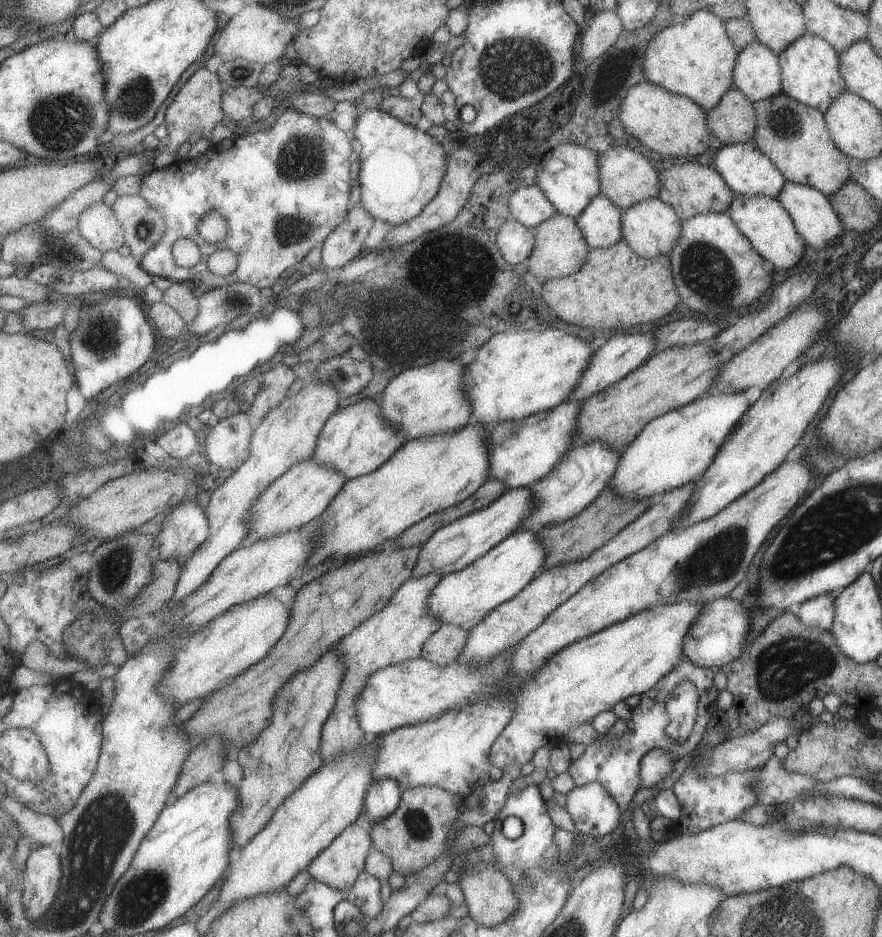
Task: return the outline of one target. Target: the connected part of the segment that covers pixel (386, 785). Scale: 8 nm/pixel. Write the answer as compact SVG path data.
M393 778L375 780L370 786L366 799L366 818L370 824L387 820L402 804L404 789Z

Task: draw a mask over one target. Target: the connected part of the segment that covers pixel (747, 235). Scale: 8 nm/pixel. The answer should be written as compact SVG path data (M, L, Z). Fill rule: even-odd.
M734 195L727 206L727 216L731 218L737 231L751 244L752 248L764 259L772 270L787 270L795 266L805 250L804 242L795 231L789 214L775 198L769 196Z

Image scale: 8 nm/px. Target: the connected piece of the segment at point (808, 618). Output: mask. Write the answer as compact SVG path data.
M830 591L827 594L807 598L805 602L797 606L797 618L806 626L829 631L833 624L835 596L837 596L837 592Z

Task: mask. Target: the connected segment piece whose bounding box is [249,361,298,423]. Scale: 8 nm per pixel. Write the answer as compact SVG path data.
M279 361L270 365L273 370L267 371L265 374L265 380L262 380L262 388L250 409L249 416L257 423L270 415L275 408L279 407L279 404L283 404L289 388L298 379L293 366L289 368L285 364L281 364L281 366L277 366L277 364Z

